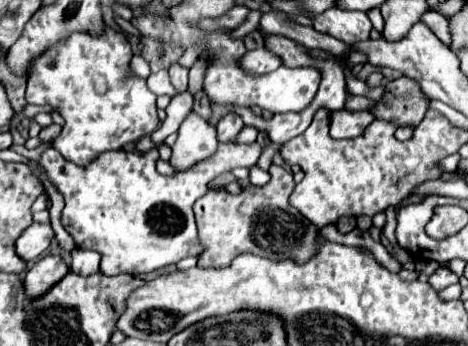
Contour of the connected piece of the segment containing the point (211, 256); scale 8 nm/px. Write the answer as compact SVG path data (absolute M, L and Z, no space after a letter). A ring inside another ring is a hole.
M271 166L271 180L265 186L247 186L245 192L241 194L231 194L226 190L211 190L195 202L193 212L199 228L199 242L205 248L197 258L199 268L221 268L227 266L237 254L241 252L251 252L257 256L265 256L271 260L281 260L281 258L293 258L299 264L317 250L317 228L311 224L303 214L289 204L289 194L293 192L295 182L293 174L285 172L281 166Z

